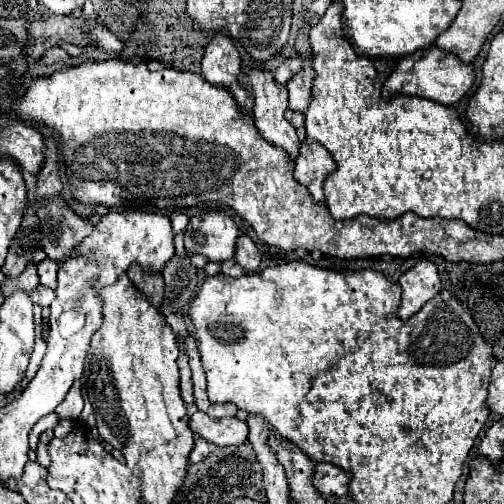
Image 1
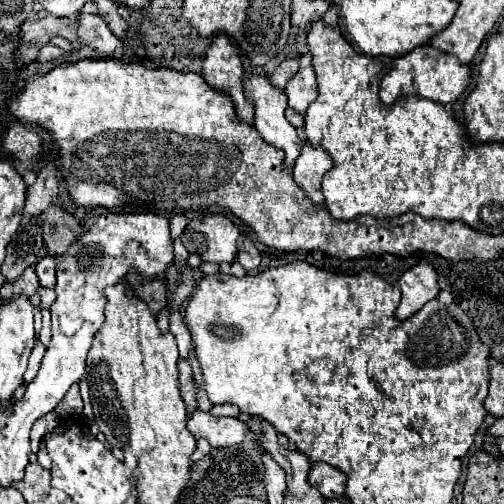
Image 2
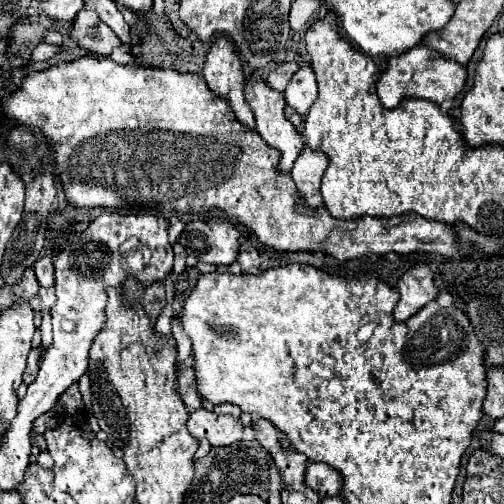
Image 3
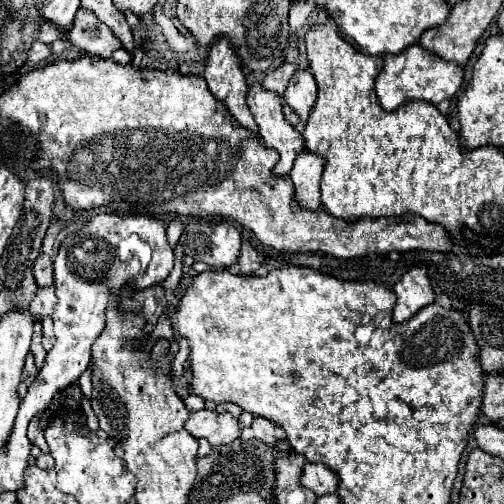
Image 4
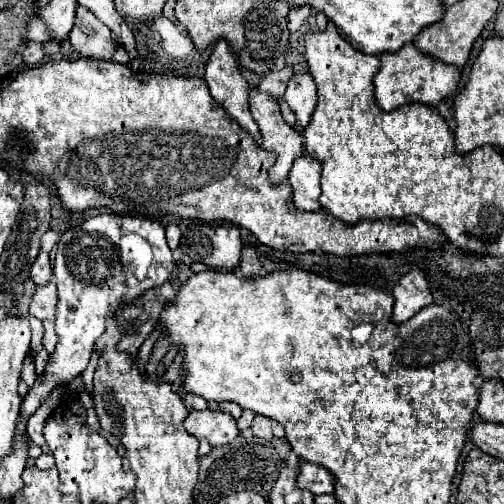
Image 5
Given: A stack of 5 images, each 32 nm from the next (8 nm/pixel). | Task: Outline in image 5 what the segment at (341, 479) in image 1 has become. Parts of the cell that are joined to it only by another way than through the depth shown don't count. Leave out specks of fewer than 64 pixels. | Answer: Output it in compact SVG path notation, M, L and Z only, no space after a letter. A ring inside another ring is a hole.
M304 462L300 468L300 476L296 476L296 488L310 490L312 494L332 494L334 490L332 484L334 484L332 474L318 464Z

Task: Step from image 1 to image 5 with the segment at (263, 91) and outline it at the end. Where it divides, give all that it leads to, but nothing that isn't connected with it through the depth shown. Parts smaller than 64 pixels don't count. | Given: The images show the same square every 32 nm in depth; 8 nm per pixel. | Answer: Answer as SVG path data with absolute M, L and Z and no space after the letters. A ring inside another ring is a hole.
M258 90L250 92L250 110L262 132L262 148L276 154L276 164L268 176L272 184L280 184L288 178L288 172L296 158L304 154L304 136L288 126L280 114L278 100Z

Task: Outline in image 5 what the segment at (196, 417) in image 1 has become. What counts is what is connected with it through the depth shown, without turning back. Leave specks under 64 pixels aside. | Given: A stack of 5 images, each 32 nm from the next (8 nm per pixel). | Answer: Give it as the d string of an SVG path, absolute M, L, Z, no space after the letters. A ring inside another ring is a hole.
M190 410L184 428L196 438L206 438L210 446L228 444L238 436L236 420L220 410Z

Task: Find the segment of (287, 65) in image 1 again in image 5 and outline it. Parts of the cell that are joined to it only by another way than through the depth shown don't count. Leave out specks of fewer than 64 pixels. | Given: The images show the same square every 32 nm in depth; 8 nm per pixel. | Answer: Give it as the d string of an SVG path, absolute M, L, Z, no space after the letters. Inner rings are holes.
M286 66L286 68L282 68L280 72L270 72L270 74L266 74L256 88L258 88L260 92L264 92L264 94L274 96L274 98L282 98L284 92L286 92L286 84L288 84L290 76L292 76L292 68Z

